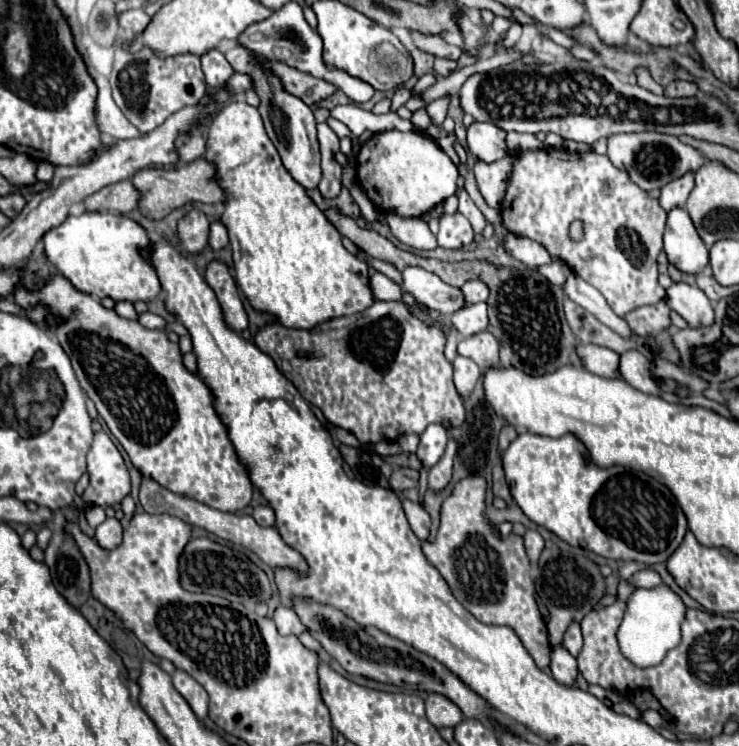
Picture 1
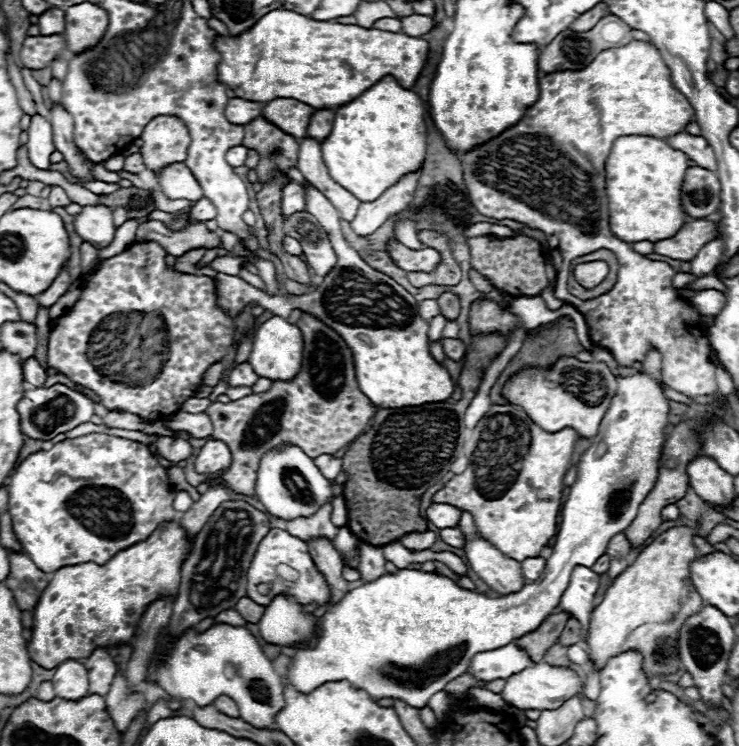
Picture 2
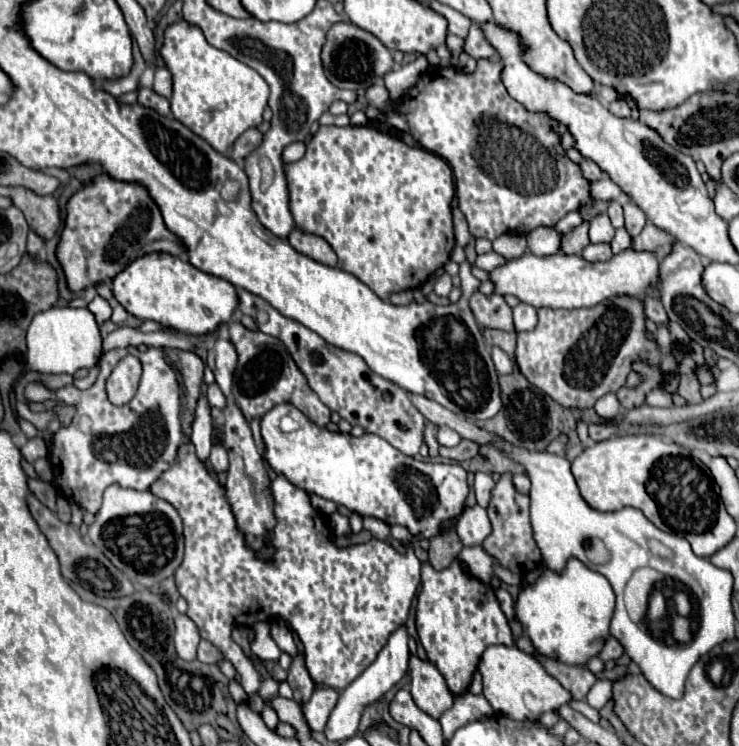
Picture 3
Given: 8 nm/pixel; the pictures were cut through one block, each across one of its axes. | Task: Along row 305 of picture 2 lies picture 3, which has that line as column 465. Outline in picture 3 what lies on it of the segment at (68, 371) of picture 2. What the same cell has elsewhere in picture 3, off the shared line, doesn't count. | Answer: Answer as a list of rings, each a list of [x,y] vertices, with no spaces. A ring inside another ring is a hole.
[[[478,60],[478,66],[476,66],[476,72],[474,74],[460,74],[456,72],[454,68],[442,68],[442,66],[436,66],[436,68],[428,68],[428,72],[416,82],[416,86],[398,100],[398,110],[400,110],[400,116],[404,116],[410,124],[410,130],[412,130],[412,136],[420,142],[422,148],[426,148],[428,152],[434,152],[438,154],[440,158],[444,158],[452,172],[454,172],[454,182],[456,182],[456,198],[458,198],[458,208],[462,210],[462,214],[466,216],[468,220],[468,226],[470,226],[470,234],[474,238],[488,238],[488,240],[494,240],[498,238],[500,234],[506,234],[506,232],[516,232],[516,234],[528,234],[532,232],[534,228],[538,226],[554,226],[562,216],[566,216],[568,212],[572,210],[580,210],[582,206],[588,206],[592,204],[592,196],[590,196],[590,182],[582,178],[582,172],[580,172],[580,166],[574,164],[572,160],[568,160],[564,156],[564,150],[560,146],[560,136],[554,134],[550,130],[552,126],[552,120],[544,114],[534,114],[534,112],[528,112],[522,104],[518,104],[504,88],[502,80],[500,80],[500,70],[502,70],[502,64],[500,62],[490,62],[490,60]]]

